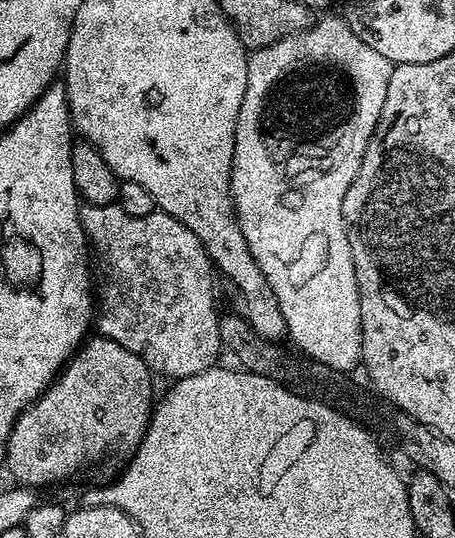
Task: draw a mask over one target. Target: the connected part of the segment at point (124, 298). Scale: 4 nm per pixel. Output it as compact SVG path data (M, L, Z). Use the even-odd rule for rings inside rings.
M118 202L109 205L83 203L79 208L79 220L93 256L93 299L97 304L93 323L98 334L117 341L117 345L125 345L129 353L137 353L137 357L145 361L152 373L167 379L185 381L193 373L216 366L218 359L215 358L221 355L221 315L215 312L216 276L197 233L158 209L145 217L129 217Z

